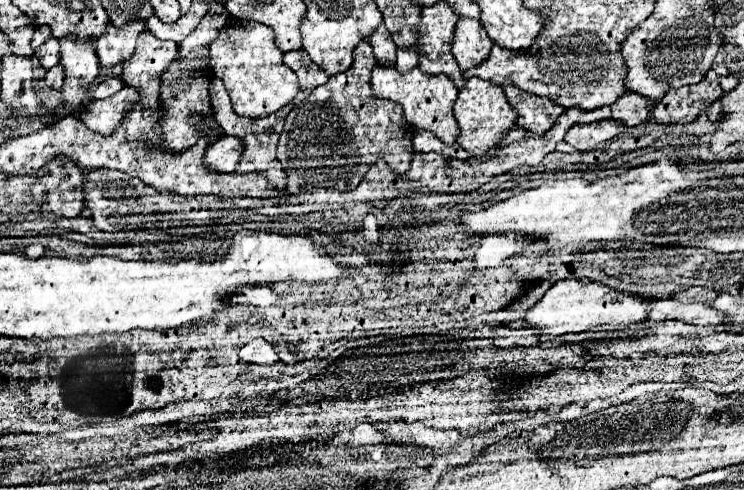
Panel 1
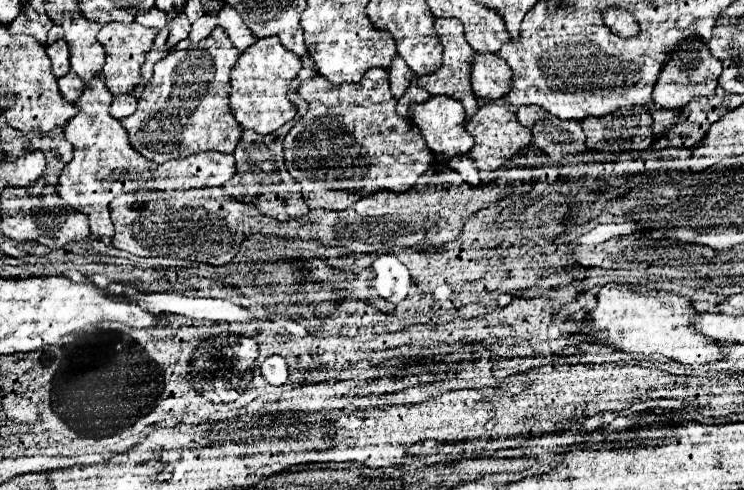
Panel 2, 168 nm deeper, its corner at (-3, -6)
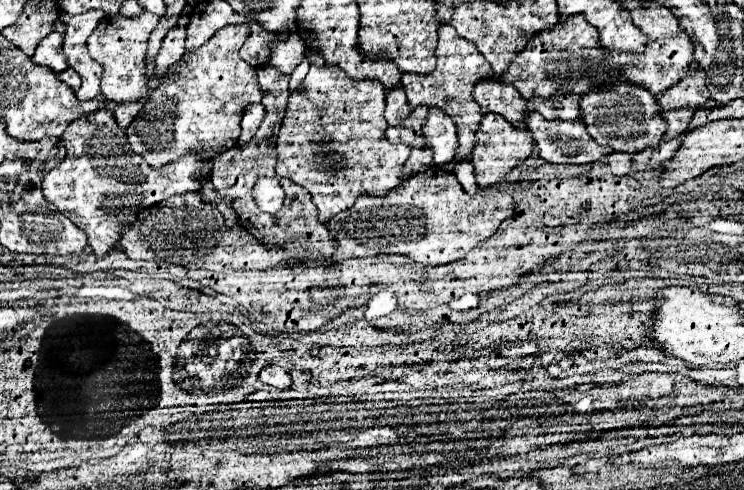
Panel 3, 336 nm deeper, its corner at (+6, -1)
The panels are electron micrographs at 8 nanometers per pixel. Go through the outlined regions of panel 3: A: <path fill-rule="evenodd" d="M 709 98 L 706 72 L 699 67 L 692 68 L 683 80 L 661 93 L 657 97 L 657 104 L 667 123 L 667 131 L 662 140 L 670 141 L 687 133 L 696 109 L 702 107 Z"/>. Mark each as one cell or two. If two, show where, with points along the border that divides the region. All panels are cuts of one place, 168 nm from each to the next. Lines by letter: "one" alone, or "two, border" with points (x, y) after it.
A: two, border (697, 108), (684, 106), (663, 111)

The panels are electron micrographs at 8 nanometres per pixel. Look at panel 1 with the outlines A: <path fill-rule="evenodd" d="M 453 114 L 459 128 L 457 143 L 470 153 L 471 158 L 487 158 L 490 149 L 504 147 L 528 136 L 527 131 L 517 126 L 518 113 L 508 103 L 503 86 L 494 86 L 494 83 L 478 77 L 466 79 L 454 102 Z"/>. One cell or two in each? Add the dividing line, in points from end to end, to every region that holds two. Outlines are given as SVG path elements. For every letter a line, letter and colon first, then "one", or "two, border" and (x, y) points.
A: two, border (516, 126), (500, 140), (499, 146)

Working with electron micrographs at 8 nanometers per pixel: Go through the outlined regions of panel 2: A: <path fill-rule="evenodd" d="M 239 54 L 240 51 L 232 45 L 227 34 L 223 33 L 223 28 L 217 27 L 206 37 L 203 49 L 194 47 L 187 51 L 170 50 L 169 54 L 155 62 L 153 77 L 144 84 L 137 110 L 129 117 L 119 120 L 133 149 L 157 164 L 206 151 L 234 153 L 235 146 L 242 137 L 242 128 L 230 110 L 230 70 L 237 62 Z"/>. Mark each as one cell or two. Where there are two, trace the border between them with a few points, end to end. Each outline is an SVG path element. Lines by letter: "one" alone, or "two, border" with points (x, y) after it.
A: one

